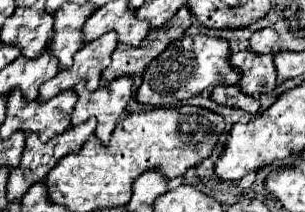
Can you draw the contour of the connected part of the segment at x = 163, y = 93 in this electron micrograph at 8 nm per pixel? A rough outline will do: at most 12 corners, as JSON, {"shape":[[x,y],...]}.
{"shape":[[176,39],[146,67],[138,101],[170,105],[242,73],[226,39]]}

